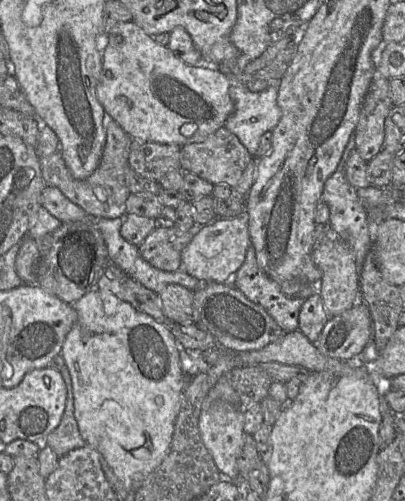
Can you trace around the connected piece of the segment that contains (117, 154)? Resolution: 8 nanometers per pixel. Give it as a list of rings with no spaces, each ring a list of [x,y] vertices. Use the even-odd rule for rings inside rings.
[[[105,113],[106,141],[100,163],[86,179],[75,179],[58,150],[49,156],[39,156],[41,173],[46,185],[57,187],[70,201],[82,208],[90,217],[118,218],[126,213],[125,202],[130,195],[125,172],[129,167],[128,156],[132,138]]]

